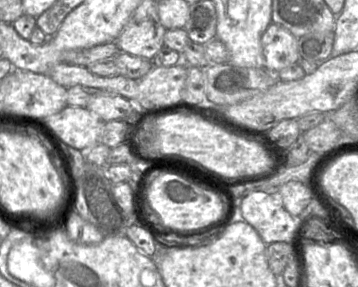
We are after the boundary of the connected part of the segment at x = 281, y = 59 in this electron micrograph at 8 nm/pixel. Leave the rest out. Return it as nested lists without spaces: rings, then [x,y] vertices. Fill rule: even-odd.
[[[271,23],[261,37],[264,68],[272,73],[299,62],[297,38],[287,29]]]

